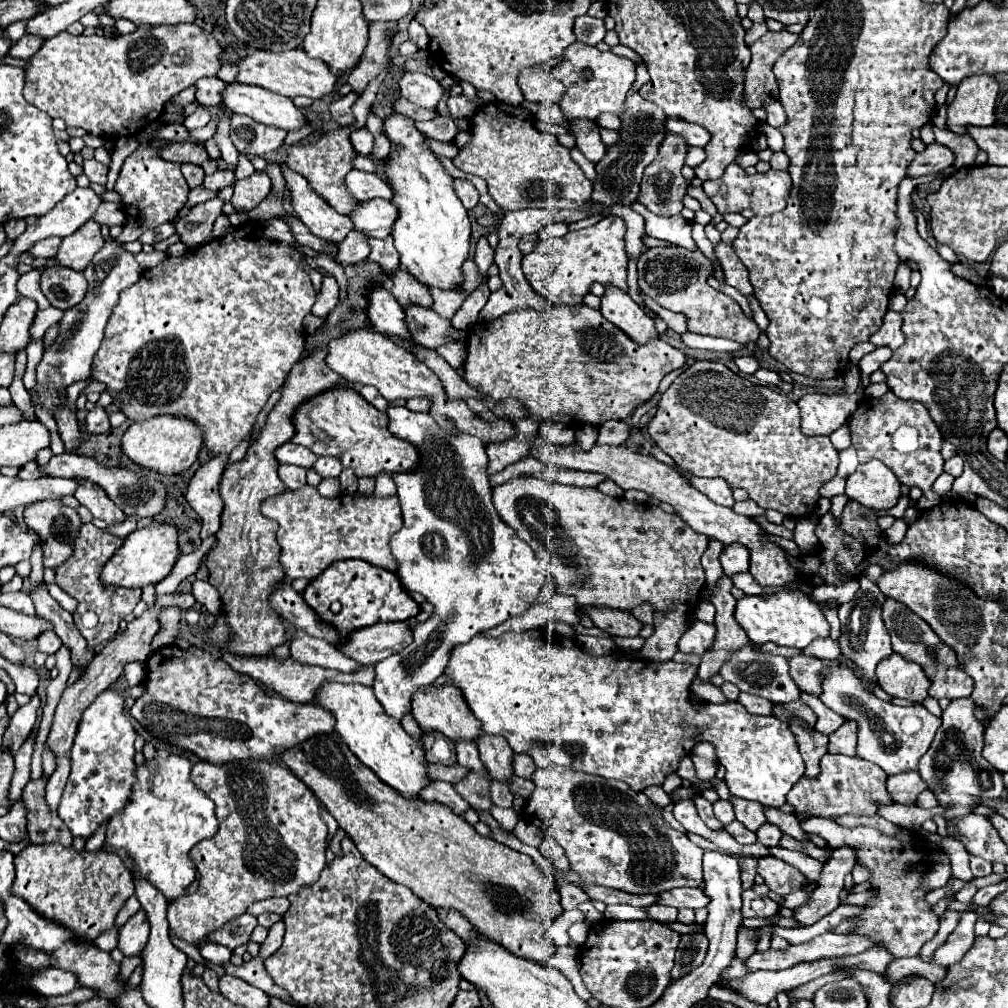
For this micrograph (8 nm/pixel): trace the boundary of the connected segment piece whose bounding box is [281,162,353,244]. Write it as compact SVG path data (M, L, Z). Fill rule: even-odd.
M285 162L281 164L283 178L287 180L289 192L291 192L291 206L297 214L297 218L319 238L329 242L343 242L345 236L353 230L353 222L349 216L333 212L313 188L309 188L309 182L299 172L293 172Z

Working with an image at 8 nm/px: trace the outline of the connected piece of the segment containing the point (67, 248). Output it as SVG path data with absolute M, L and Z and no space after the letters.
M89 220L83 228L73 232L71 236L63 238L63 244L55 256L55 260L61 266L73 268L77 272L83 272L89 266L89 260L105 246L105 240L101 236L101 228L95 220Z

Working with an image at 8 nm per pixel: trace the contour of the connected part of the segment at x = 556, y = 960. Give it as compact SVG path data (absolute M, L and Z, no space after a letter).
M557 946L557 952L549 958L549 964L553 964L559 972L563 972L563 974L571 980L575 992L577 992L583 1000L589 1000L589 998L591 998L589 990L585 988L585 984L581 982L581 976L579 976L579 966L581 966L581 962L579 962L579 952L577 952L575 948Z

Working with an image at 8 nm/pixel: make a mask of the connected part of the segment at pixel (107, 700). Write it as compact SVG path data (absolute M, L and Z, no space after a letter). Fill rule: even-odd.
M115 690L101 692L81 716L77 736L71 748L71 774L59 804L59 818L67 824L73 838L89 840L99 826L107 824L133 794L135 784L135 742L137 734L131 726L131 718L123 712L123 696Z

